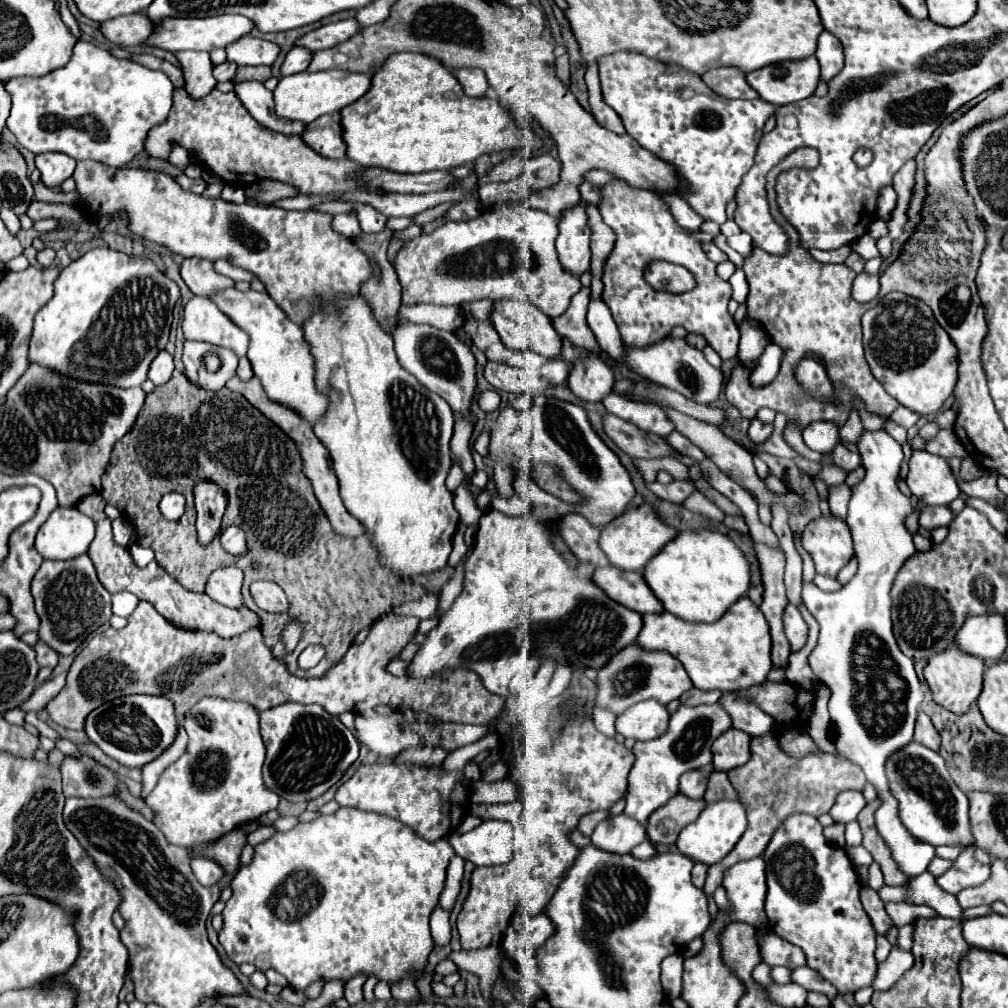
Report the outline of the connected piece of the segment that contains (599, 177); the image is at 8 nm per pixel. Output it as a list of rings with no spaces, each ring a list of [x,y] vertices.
[[[593,169],[585,174],[585,180],[597,186],[604,186],[615,179],[617,177],[602,169]]]

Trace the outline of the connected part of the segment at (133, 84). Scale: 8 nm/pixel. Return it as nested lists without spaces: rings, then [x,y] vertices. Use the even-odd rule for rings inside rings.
[[[79,40],[79,42],[75,44],[73,56],[71,56],[71,60],[69,60],[63,68],[57,68],[57,70],[53,70],[53,72],[49,72],[49,74],[45,74],[45,76],[39,76],[39,78],[17,78],[17,80],[9,80],[9,82],[5,82],[5,88],[7,88],[7,92],[11,94],[11,102],[13,102],[13,106],[11,106],[11,116],[7,118],[7,128],[15,134],[17,142],[19,142],[23,148],[27,148],[27,150],[33,152],[33,154],[63,152],[63,154],[67,154],[67,156],[71,156],[71,158],[75,158],[75,160],[95,160],[95,162],[107,164],[107,166],[111,166],[111,168],[123,168],[125,164],[129,164],[129,162],[133,160],[135,154],[139,154],[139,152],[143,150],[143,140],[145,140],[149,128],[153,128],[153,124],[161,124],[161,122],[167,118],[167,114],[169,114],[169,110],[171,110],[171,102],[173,102],[173,100],[171,100],[173,82],[169,80],[169,76],[167,76],[165,72],[161,72],[161,70],[149,70],[149,68],[145,68],[145,66],[141,66],[141,64],[135,64],[135,62],[131,62],[131,60],[119,60],[119,58],[111,56],[111,54],[107,52],[107,48],[95,46],[95,44],[85,42],[85,40]]]

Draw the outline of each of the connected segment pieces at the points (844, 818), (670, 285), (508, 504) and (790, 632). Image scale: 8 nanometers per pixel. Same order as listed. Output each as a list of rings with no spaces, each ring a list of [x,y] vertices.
[[[847,790],[847,792],[841,792],[833,804],[833,808],[829,810],[829,814],[833,816],[835,822],[841,822],[841,824],[847,824],[847,822],[853,822],[857,820],[857,814],[865,808],[865,798],[859,790]]]
[[[651,262],[645,268],[645,280],[651,284],[653,290],[665,292],[687,292],[696,286],[696,280],[693,280],[693,274],[689,270],[669,262],[665,264]]]
[[[489,482],[487,484],[487,490],[492,494],[492,507],[503,512],[503,514],[509,514],[509,516],[523,516],[531,510],[531,504],[527,500],[521,500],[519,496],[513,496],[513,498],[503,499],[497,498],[497,490],[495,490],[495,484]]]
[[[787,604],[785,614],[783,614],[783,628],[787,634],[787,640],[791,644],[791,650],[797,652],[803,648],[805,640],[807,640],[807,624],[803,622],[799,610],[793,604]]]

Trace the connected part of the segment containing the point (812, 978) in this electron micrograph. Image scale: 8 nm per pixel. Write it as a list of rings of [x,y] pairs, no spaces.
[[[797,968],[793,970],[793,982],[795,984],[801,984],[803,988],[807,990],[815,990],[815,992],[821,992],[825,994],[831,1002],[835,1000],[837,996],[837,988],[833,984],[829,984],[817,970],[813,968]]]

